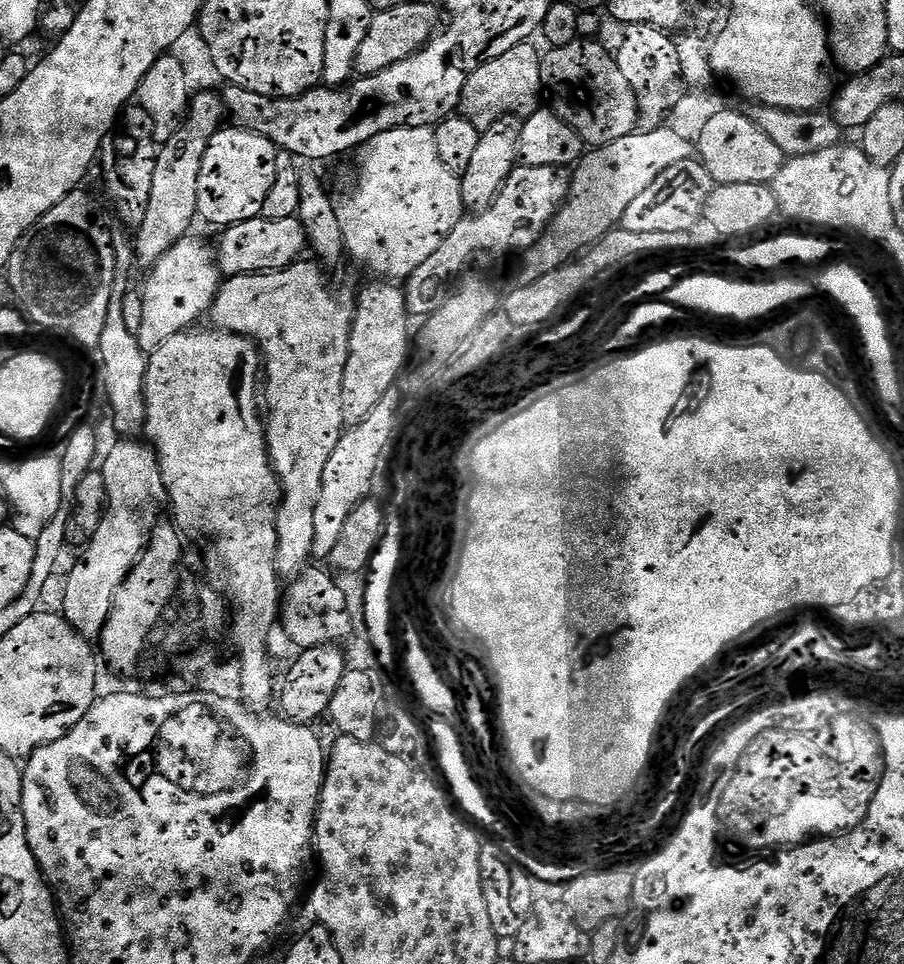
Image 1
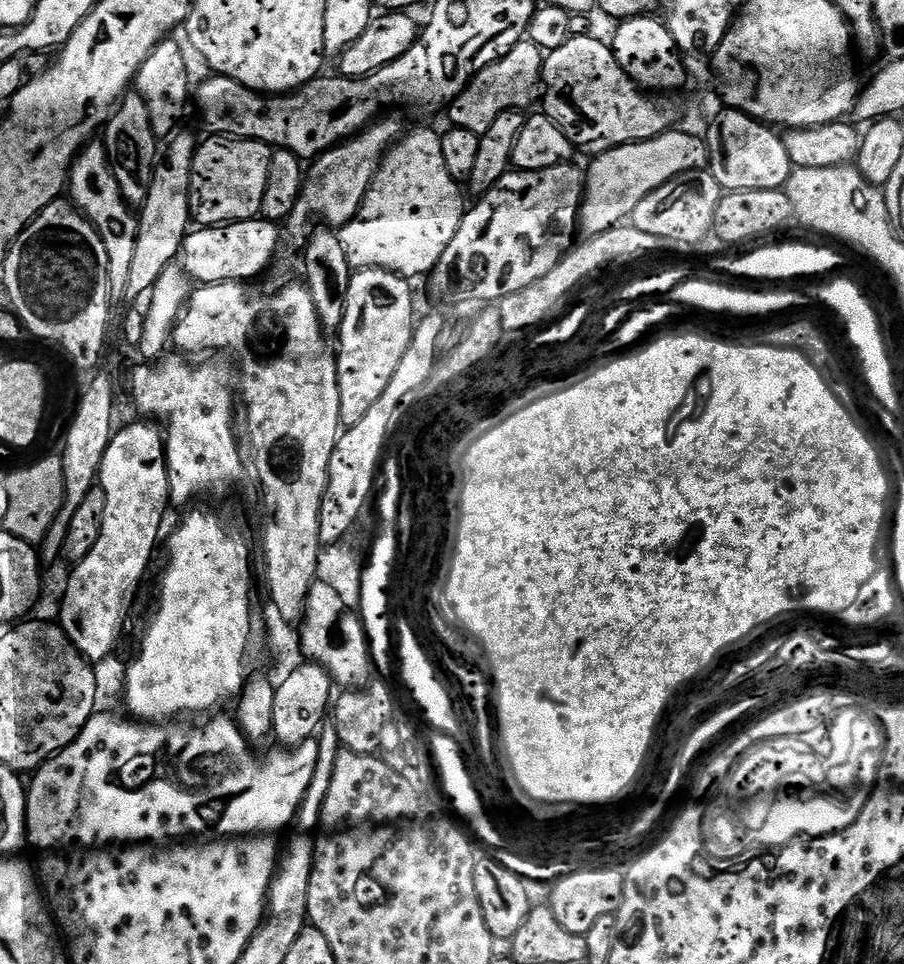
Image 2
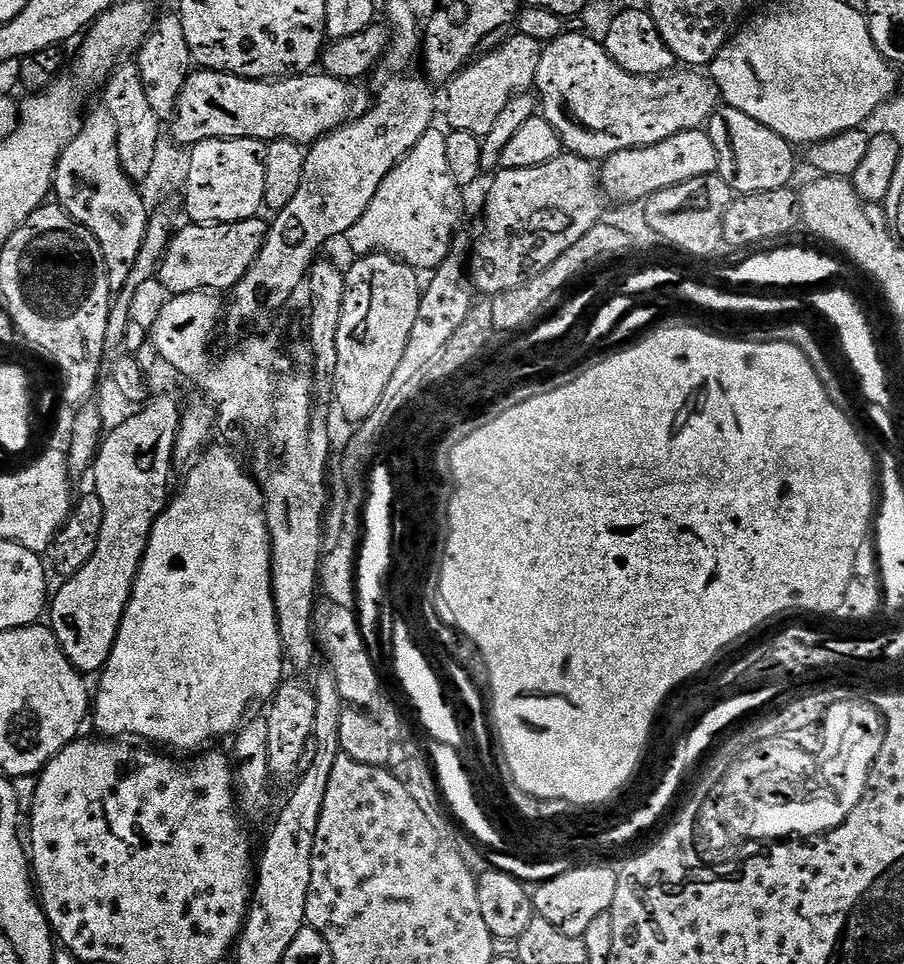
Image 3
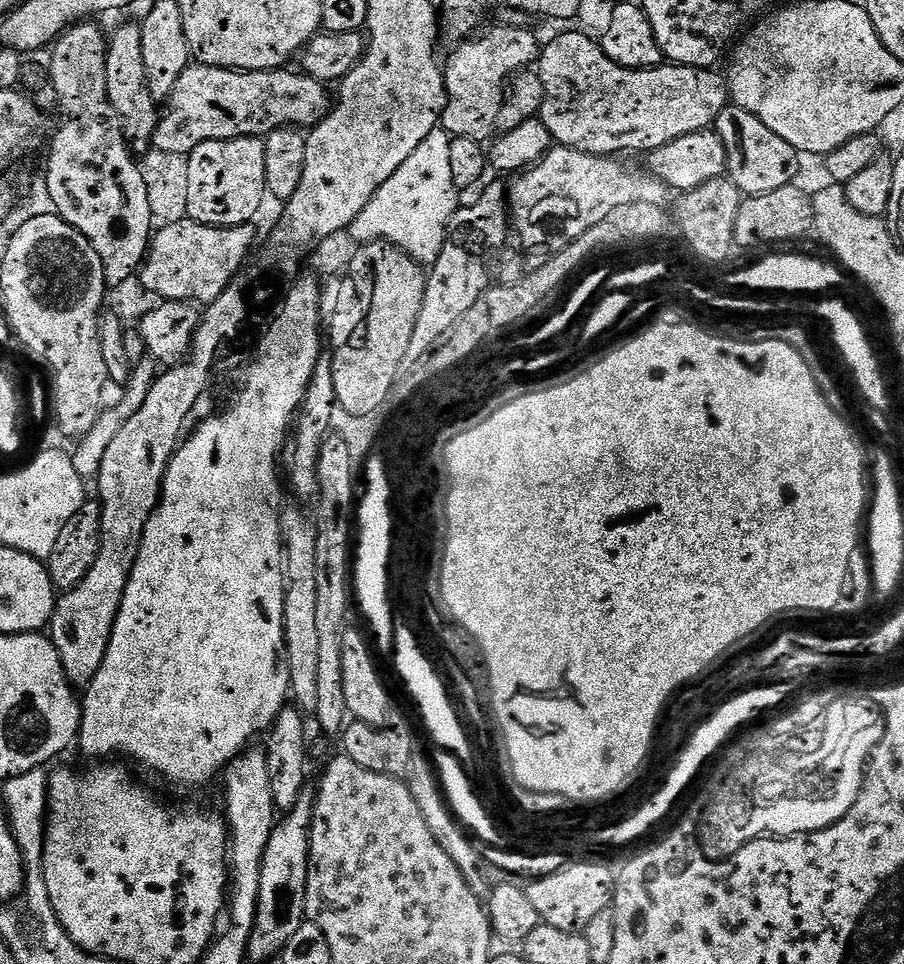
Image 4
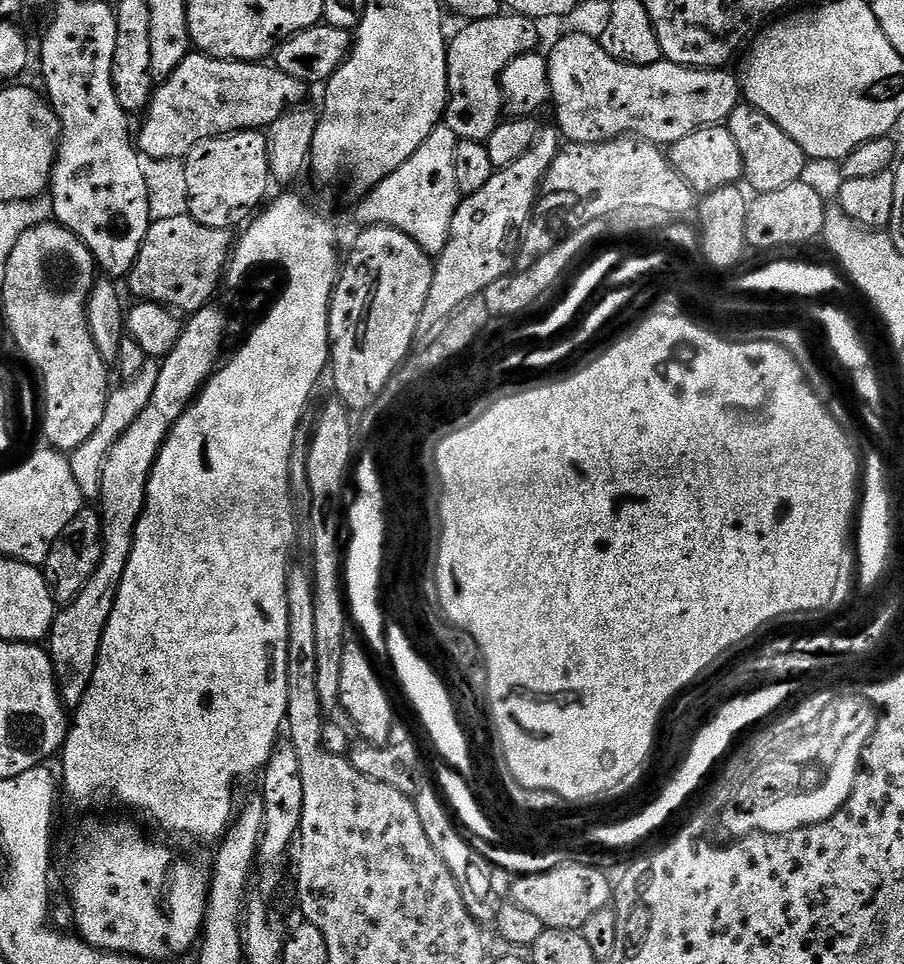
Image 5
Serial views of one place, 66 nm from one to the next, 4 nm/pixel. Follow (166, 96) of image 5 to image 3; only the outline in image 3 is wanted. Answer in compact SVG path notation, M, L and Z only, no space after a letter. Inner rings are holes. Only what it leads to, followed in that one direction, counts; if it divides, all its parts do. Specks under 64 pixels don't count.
M196 70L188 77L186 86L182 86L176 114L170 121L170 133L180 146L238 138L289 140L311 146L353 119L357 111L356 88L355 83L323 74L247 80L229 72Z

